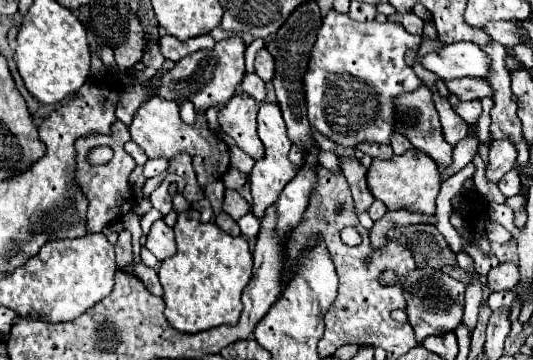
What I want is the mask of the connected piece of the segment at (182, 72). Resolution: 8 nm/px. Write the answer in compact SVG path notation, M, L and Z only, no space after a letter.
M231 36L221 40L211 50L197 50L177 62L177 66L161 76L161 88L157 96L165 100L175 100L177 104L189 100L195 110L207 110L213 104L225 104L235 94L237 86L245 76L245 42L241 36Z

